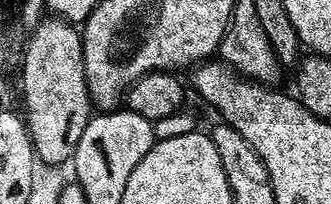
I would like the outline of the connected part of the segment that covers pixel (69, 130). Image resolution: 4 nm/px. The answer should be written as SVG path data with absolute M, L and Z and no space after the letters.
M61 18L43 19L38 28L29 33L26 53L22 56L22 98L26 102L24 119L30 129L30 140L34 144L34 155L44 162L65 165L84 134L84 126L90 121L92 105L90 92L86 88L86 71L82 53L82 33L75 25Z

